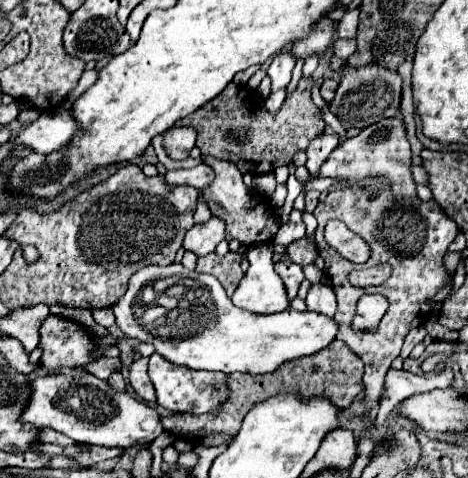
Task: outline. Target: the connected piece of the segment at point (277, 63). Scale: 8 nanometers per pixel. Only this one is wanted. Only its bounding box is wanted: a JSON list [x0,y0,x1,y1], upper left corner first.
[268,51,296,91]

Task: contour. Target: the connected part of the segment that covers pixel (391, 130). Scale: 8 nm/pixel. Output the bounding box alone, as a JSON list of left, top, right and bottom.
[316,119,414,197]

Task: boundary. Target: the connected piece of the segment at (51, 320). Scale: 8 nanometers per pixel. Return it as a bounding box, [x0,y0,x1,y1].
[40,315,96,369]

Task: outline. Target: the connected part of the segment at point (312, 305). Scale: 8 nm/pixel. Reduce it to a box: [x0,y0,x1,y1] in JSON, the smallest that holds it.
[306,281,336,317]

